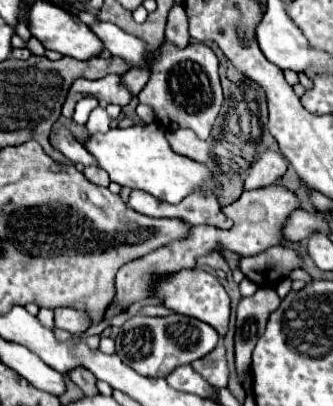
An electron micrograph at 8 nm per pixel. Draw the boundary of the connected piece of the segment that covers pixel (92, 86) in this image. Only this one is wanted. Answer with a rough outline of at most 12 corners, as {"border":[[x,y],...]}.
{"border":[[119,75],[97,81],[77,79],[63,103],[63,117],[73,117],[75,103],[95,97],[129,105],[131,91]]}

